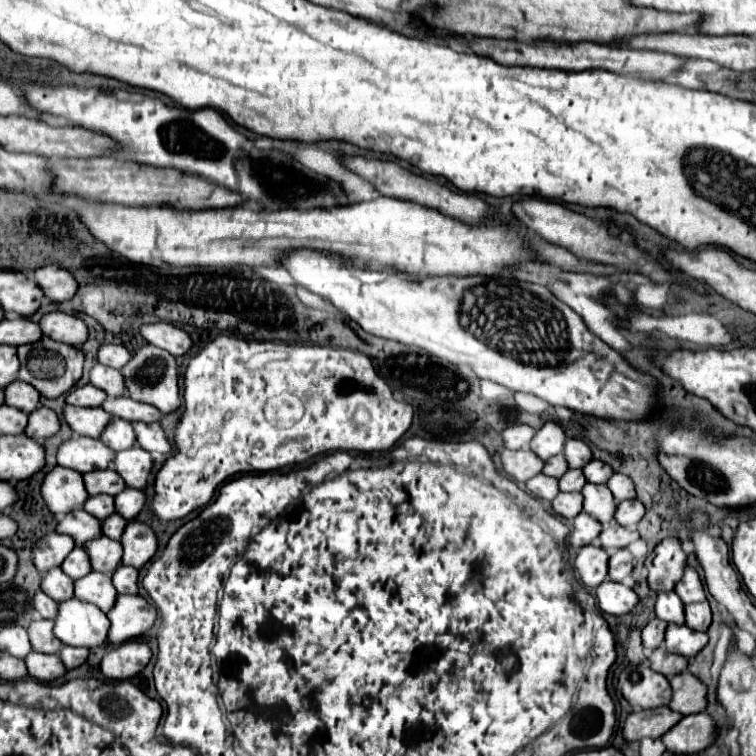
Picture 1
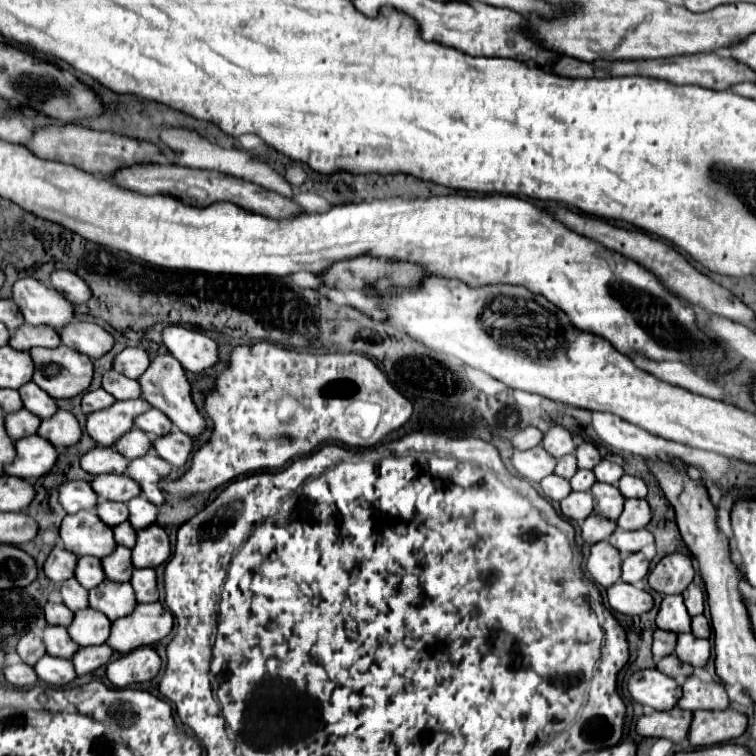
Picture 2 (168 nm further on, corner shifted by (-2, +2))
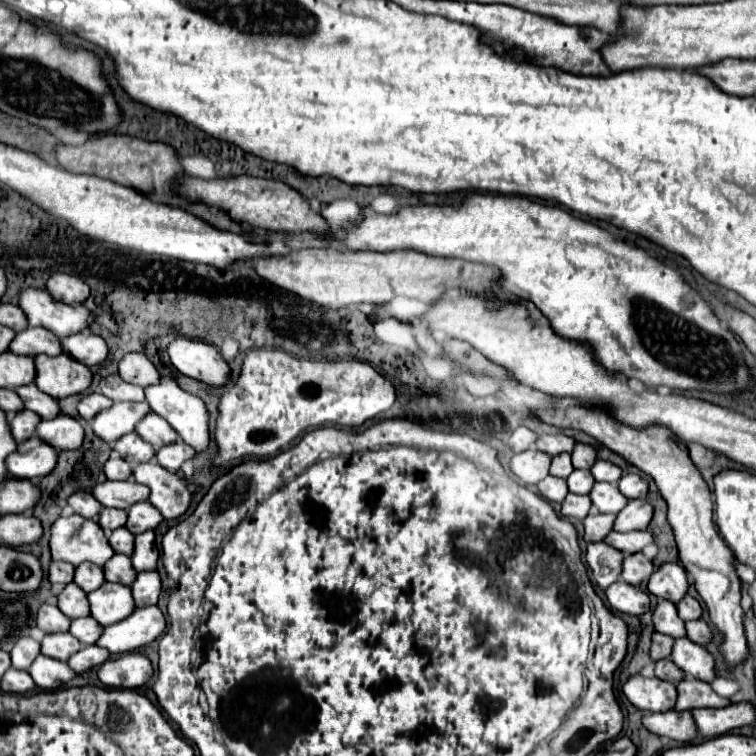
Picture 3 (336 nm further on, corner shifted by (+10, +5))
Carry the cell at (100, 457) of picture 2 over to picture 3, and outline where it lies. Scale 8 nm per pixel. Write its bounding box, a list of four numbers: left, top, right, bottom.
[104,458,132,480]

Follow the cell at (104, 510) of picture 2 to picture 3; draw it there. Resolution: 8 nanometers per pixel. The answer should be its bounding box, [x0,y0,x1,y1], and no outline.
[98,508,128,532]

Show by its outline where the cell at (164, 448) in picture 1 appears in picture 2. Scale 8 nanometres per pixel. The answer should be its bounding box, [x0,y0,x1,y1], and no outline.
[152,427,192,467]

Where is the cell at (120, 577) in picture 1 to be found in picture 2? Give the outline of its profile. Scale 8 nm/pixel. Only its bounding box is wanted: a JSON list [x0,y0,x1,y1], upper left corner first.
[130,569,158,603]

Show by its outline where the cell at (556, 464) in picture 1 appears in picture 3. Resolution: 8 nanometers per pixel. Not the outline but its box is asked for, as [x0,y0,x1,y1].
[550,452,572,478]

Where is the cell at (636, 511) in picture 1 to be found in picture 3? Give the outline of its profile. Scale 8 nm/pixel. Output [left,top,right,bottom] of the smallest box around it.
[614,500,654,532]

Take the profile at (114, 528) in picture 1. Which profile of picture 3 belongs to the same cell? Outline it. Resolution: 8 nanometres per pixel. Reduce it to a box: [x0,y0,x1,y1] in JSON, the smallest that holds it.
[110,528,134,556]

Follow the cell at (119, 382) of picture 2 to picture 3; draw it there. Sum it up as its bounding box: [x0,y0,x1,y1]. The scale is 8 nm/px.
[100,374,144,402]

